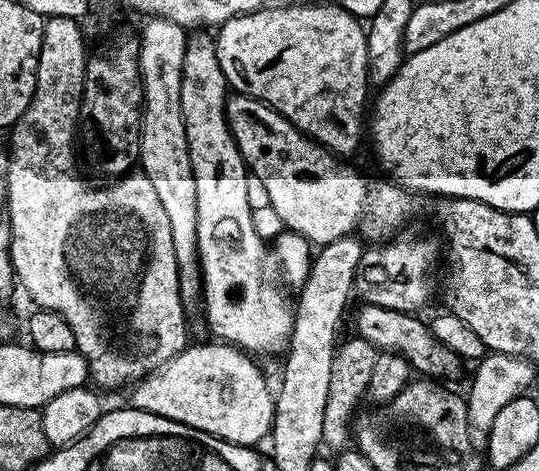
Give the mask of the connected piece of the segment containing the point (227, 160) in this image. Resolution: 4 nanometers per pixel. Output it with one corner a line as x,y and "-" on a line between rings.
200,31
188,38
188,50
184,56
184,70
182,71
182,119
186,127
186,143
188,144
188,154
192,160
192,170
194,171
194,179
196,180
196,198
198,199
198,264
200,266
200,276
202,278
202,298
204,297
204,313
208,316
208,329
213,333
213,338
219,339
224,343
231,343
241,350
247,351
249,354
256,353
279,353
283,354
289,347
289,341
292,333
293,322
293,306
284,298
285,290
279,284
275,285
270,278
264,274
264,245
265,238
258,235
258,231
254,231
254,223
252,222
253,202
248,202
248,181
250,185
250,174
247,165
244,164
242,155
238,151
236,141
232,137
232,133
228,130
228,116
224,114
225,104
230,96
230,86
227,79
222,75
222,67
216,58
216,42
211,36
207,37
207,32

